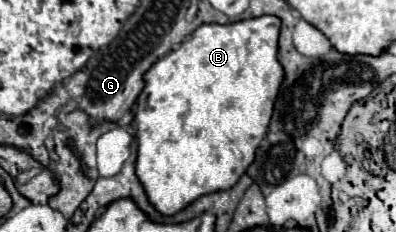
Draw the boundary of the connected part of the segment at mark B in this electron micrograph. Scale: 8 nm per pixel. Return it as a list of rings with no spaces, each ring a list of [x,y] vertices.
[[[260,16],[260,18],[250,18],[234,24],[202,24],[198,30],[192,32],[188,40],[184,40],[176,50],[164,54],[158,58],[146,72],[144,72],[144,88],[136,98],[136,112],[134,112],[134,128],[136,128],[136,142],[138,142],[138,158],[136,158],[136,174],[138,180],[142,182],[142,188],[146,190],[146,196],[150,204],[164,216],[172,216],[198,200],[200,196],[218,192],[218,190],[230,190],[238,178],[246,172],[246,168],[254,160],[254,152],[260,144],[260,140],[266,136],[268,124],[270,124],[270,114],[274,108],[274,98],[278,94],[278,88],[284,78],[284,70],[276,58],[278,54],[278,34],[280,34],[280,18],[276,16]]]

